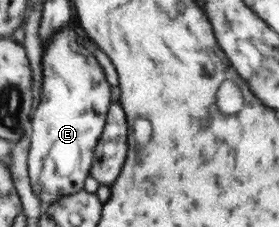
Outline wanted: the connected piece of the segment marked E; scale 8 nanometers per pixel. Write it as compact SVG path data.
M62 28L55 33L44 46L43 86L41 100L33 111L31 118L31 146L29 149L29 176L33 192L43 201L45 206L59 202L68 195L74 195L85 189L88 176L91 175L94 159L94 149L97 149L105 130L106 115L109 114L112 103L112 87L106 81L104 69L98 63L96 55L90 53L80 41L76 31Z

